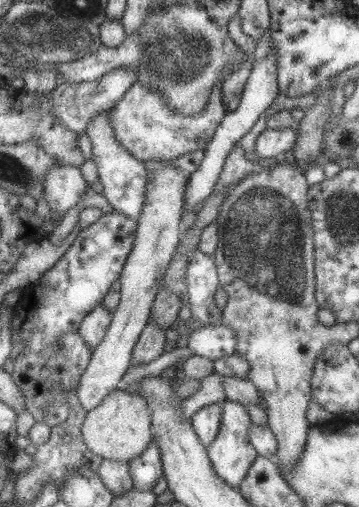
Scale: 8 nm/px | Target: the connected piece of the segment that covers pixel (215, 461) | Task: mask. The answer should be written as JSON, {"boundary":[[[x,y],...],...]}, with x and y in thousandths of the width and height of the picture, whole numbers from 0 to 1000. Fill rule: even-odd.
{"boundary":[[[624,789],[616,795],[616,830],[599,866],[571,882],[588,921],[602,939],[613,941],[635,959],[657,963],[682,941],[688,927],[716,901],[716,892],[691,876],[694,821],[674,797]]]}

